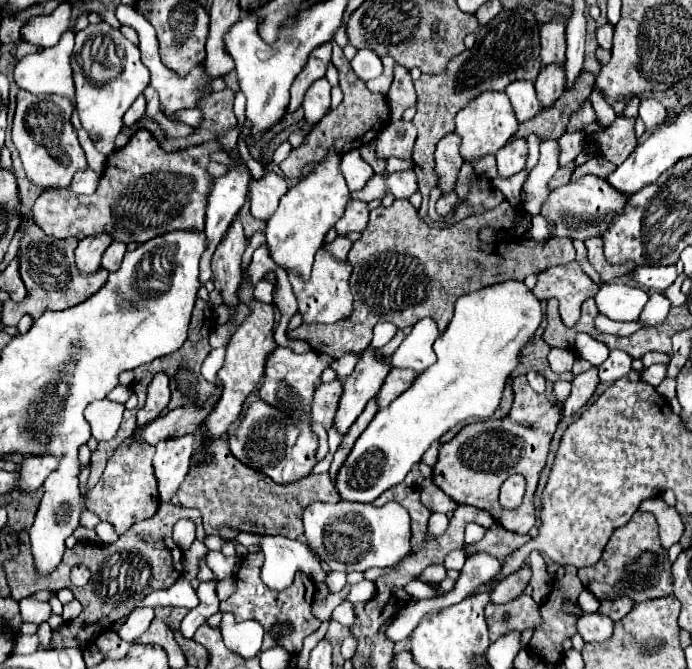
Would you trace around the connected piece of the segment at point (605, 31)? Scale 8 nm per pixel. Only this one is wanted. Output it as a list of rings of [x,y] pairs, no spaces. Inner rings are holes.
[[[610,23],[598,27],[596,30],[596,40],[598,45],[605,50],[611,49],[613,33],[614,27],[610,26]]]

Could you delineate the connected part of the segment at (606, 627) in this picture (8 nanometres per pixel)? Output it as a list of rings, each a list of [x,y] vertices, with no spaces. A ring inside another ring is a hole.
[[[584,614],[578,618],[578,634],[584,642],[604,642],[612,636],[614,622],[602,614]]]

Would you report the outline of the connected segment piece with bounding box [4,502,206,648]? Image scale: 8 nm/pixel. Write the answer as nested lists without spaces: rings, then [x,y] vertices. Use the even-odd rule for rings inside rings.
[[[172,502],[160,504],[158,512],[142,522],[136,522],[126,534],[118,538],[116,544],[100,546],[100,544],[86,544],[78,542],[74,548],[66,548],[62,562],[58,568],[44,576],[36,574],[34,558],[30,552],[30,542],[26,532],[18,532],[20,536],[20,554],[6,562],[4,572],[8,586],[64,586],[70,588],[76,600],[82,604],[82,614],[70,622],[70,626],[62,626],[58,632],[52,634],[52,646],[56,648],[86,648],[90,638],[96,638],[104,628],[100,622],[114,622],[116,618],[134,610],[134,604],[154,590],[170,588],[182,576],[182,550],[172,540],[172,528],[180,519],[192,520],[196,525],[196,539],[203,541],[206,533],[203,528],[200,512],[196,509],[174,506]],[[74,564],[86,564],[92,572],[92,580],[84,586],[72,586],[70,582],[70,568]]]

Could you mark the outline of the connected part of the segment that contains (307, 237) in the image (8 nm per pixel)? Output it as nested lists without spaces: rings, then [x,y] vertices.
[[[328,150],[326,158],[318,162],[314,170],[294,188],[290,188],[286,196],[280,198],[278,210],[268,220],[266,238],[274,262],[278,262],[282,268],[296,268],[300,270],[302,278],[308,278],[316,250],[322,248],[326,232],[336,224],[348,200],[350,192],[340,172],[340,154],[336,150]]]

